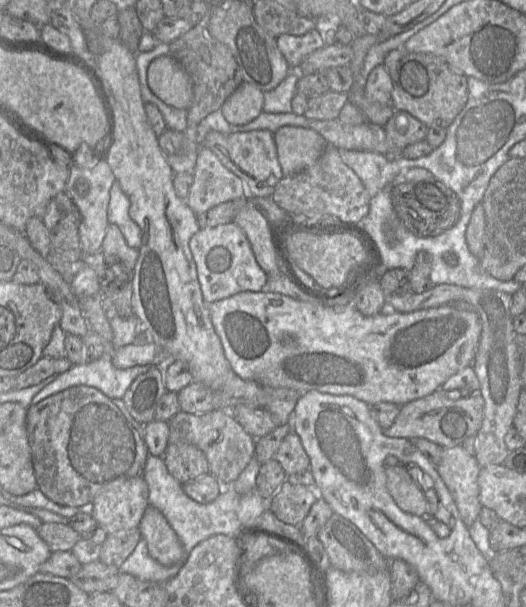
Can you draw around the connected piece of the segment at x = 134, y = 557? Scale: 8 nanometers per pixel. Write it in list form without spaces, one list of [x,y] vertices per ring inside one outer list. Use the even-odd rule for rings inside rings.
[[[142,537],[134,551],[120,566],[120,573],[130,574],[140,580],[164,582],[174,578],[186,560],[166,567],[154,560],[148,551],[146,540]]]

